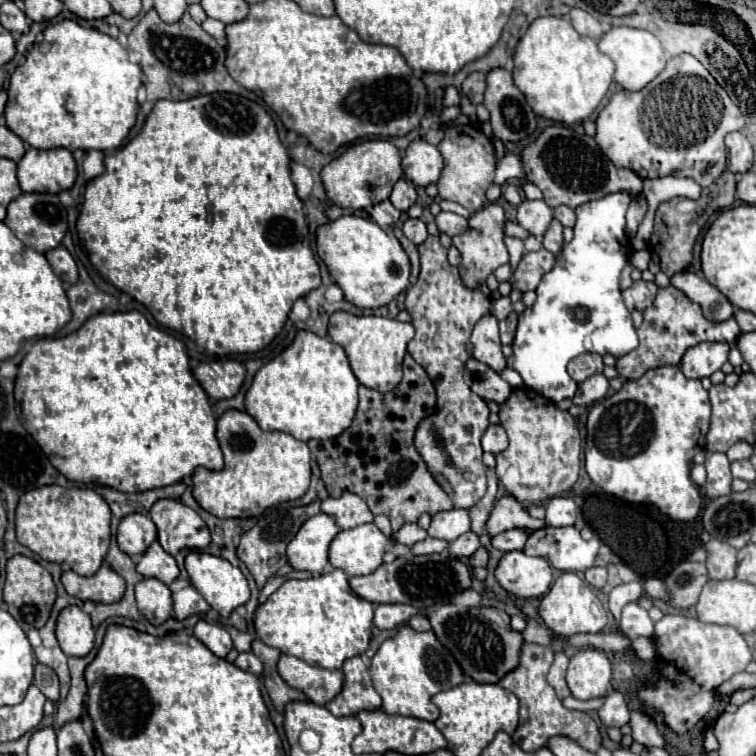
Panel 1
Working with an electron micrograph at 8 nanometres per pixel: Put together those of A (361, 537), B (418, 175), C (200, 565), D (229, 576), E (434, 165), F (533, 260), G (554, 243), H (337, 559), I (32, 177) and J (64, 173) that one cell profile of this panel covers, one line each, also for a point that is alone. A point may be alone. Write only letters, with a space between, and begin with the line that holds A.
A H
B E
C D
F
G
I J

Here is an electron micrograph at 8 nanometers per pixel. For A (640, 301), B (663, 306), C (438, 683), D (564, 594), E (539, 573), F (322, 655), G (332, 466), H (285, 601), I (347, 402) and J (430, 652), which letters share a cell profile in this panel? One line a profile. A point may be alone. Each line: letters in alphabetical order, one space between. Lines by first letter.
A
B
C J
D
E
F H
G
I

